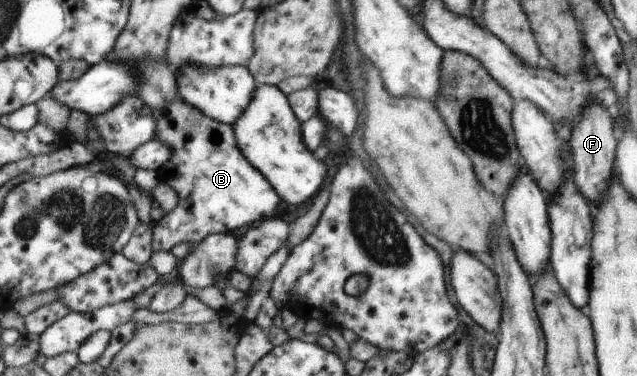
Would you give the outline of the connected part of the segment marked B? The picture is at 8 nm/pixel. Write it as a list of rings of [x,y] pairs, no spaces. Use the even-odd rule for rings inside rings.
[[[182,99],[168,102],[164,107],[153,110],[157,123],[156,139],[171,149],[171,156],[157,172],[160,181],[175,189],[179,195],[178,207],[168,211],[153,225],[153,249],[156,252],[172,252],[178,244],[187,243],[195,246],[209,237],[210,234],[223,234],[242,229],[244,226],[259,225],[268,218],[276,218],[278,205],[282,203],[277,188],[266,176],[250,163],[238,147],[234,128],[227,123],[219,122],[188,104]]]

